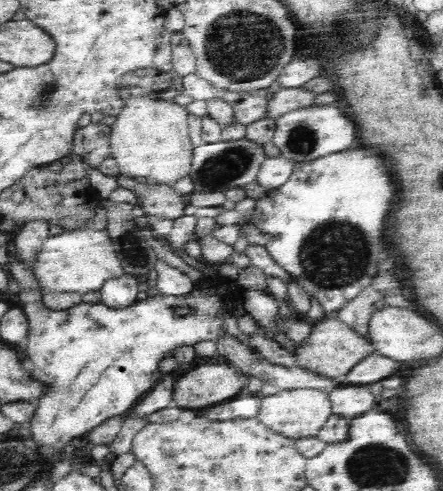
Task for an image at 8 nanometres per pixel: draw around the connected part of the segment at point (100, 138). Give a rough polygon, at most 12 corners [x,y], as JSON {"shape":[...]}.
{"shape":[[111,127],[77,129],[71,151],[97,167],[110,155]]}

